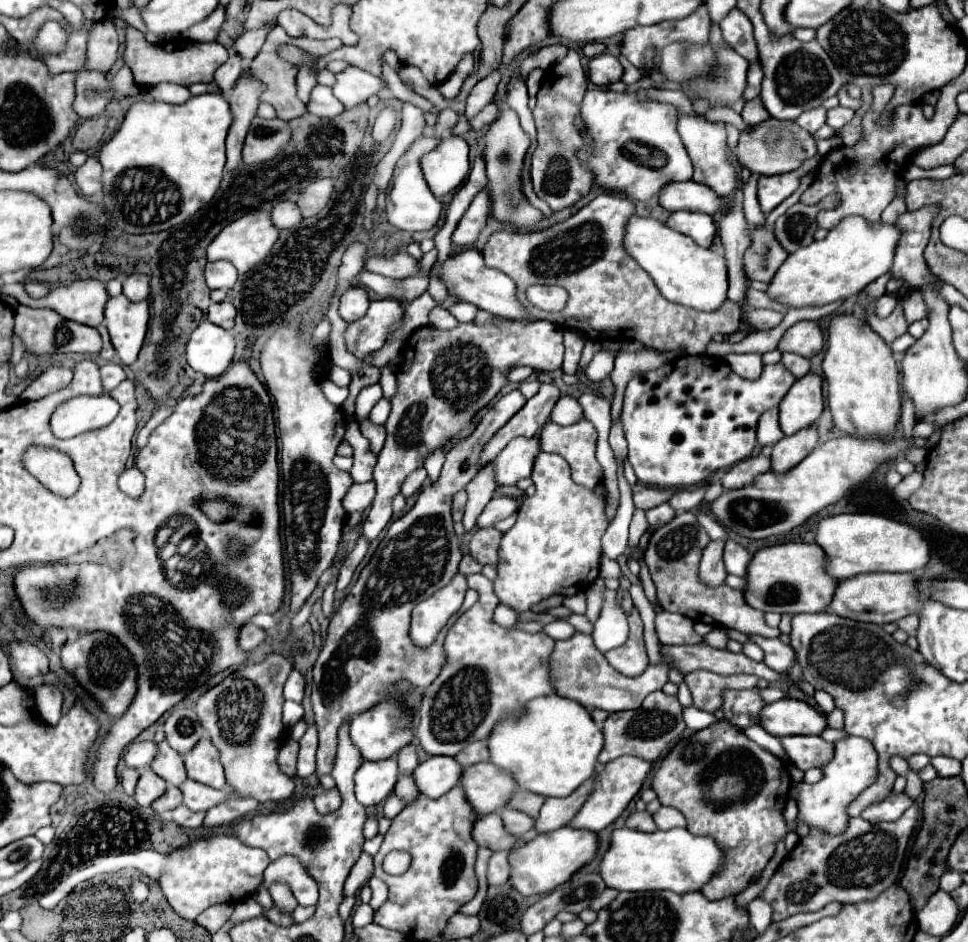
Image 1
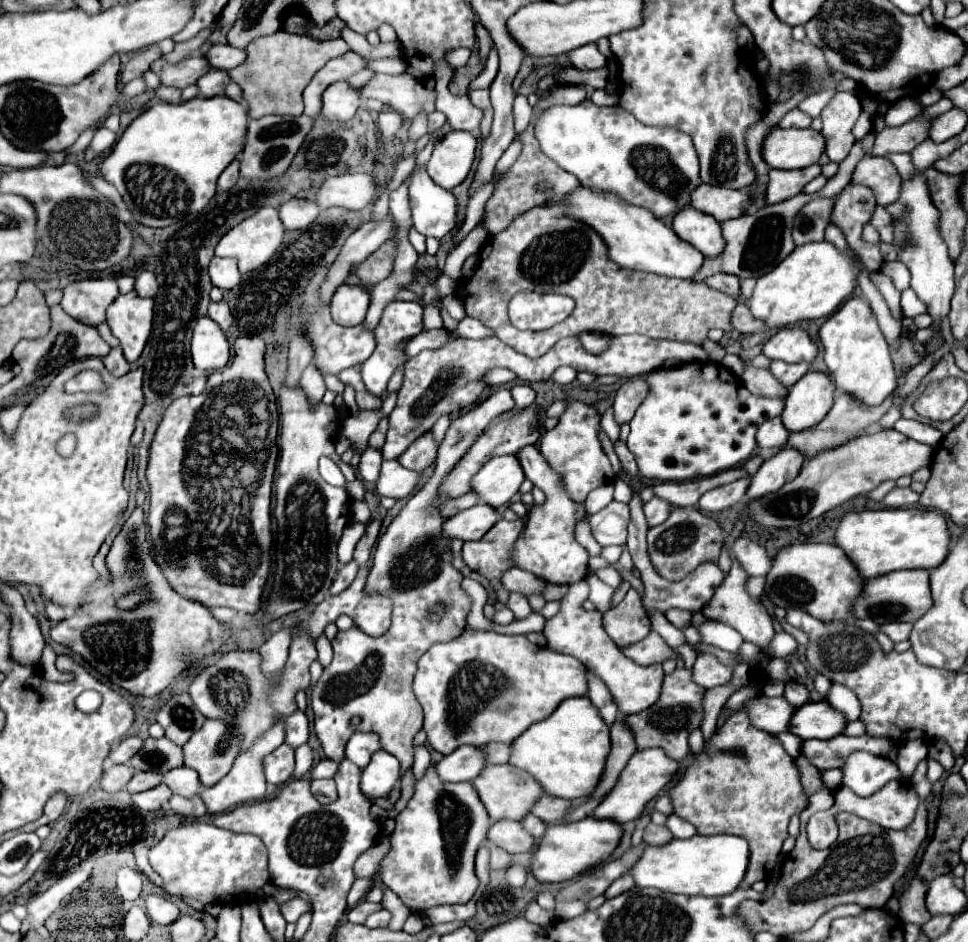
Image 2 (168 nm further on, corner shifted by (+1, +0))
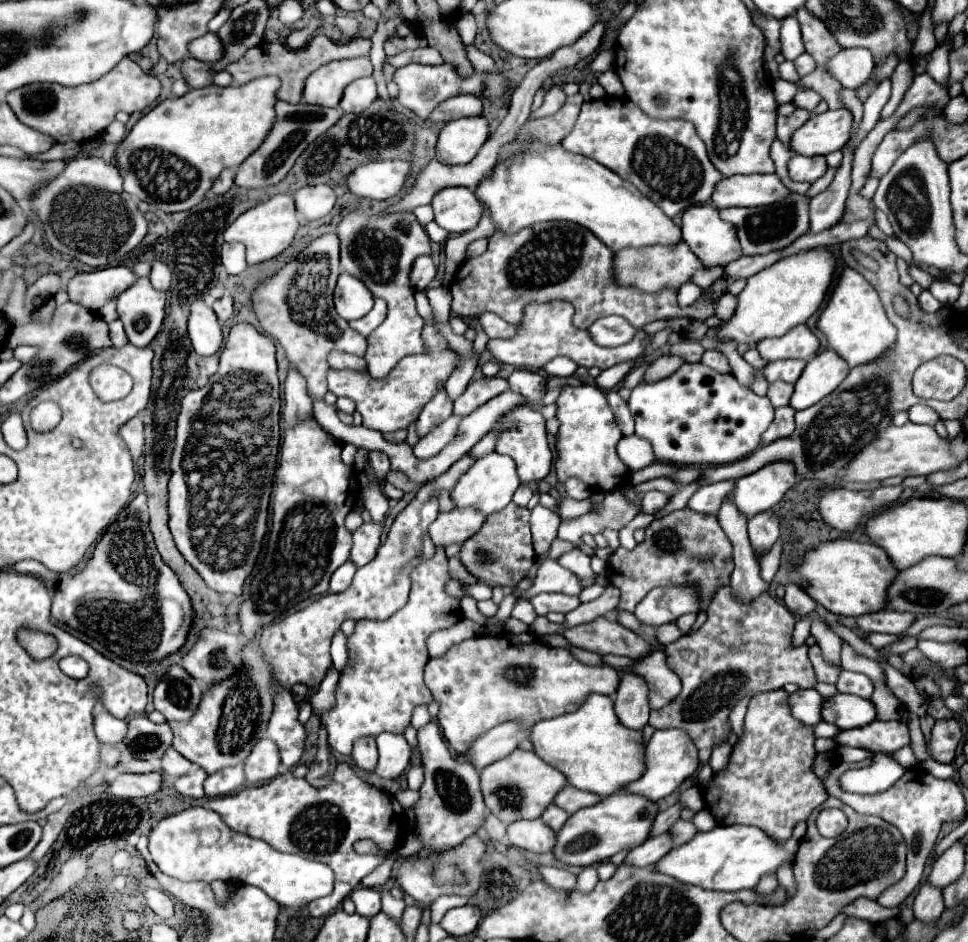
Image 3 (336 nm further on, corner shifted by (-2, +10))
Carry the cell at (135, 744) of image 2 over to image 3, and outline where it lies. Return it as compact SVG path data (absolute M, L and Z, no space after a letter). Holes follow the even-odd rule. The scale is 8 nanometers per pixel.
M101 706L95 708L95 734L103 744L121 744L127 736L127 722L109 716Z

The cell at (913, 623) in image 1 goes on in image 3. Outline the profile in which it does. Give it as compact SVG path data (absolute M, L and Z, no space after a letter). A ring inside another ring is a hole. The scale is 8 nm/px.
M871 612L857 618L857 626L865 632L885 632L885 634L905 634L907 628L915 622L915 616L909 612Z

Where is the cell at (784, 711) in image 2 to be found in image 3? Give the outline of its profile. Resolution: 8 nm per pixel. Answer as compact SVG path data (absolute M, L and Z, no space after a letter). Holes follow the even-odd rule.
M797 690L797 692L789 694L789 698L787 698L791 716L809 726L821 722L821 716L819 716L821 702L823 702L823 698L815 690Z

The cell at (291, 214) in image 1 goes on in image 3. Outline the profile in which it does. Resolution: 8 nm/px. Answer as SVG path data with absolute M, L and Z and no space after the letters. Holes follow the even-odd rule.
M327 184L305 186L293 194L297 212L307 220L319 220L331 212L335 204L335 192Z

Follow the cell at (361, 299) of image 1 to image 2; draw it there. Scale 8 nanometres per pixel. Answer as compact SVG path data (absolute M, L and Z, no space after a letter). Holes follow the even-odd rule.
M342 284L332 296L330 308L332 308L332 318L336 324L342 326L358 326L364 322L366 312L368 312L368 302L370 294L364 286L354 286L354 284Z

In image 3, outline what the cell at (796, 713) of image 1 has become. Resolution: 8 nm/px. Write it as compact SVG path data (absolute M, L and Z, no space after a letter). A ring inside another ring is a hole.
M837 694L823 700L821 718L841 730L847 730L875 720L875 708L869 700L857 698L853 694Z

